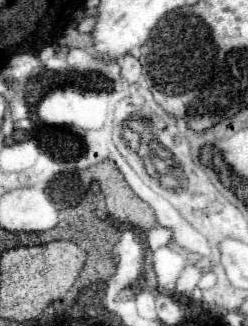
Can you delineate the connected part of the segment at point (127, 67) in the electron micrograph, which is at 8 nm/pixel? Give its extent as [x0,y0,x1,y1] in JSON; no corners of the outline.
[119,55,141,83]

